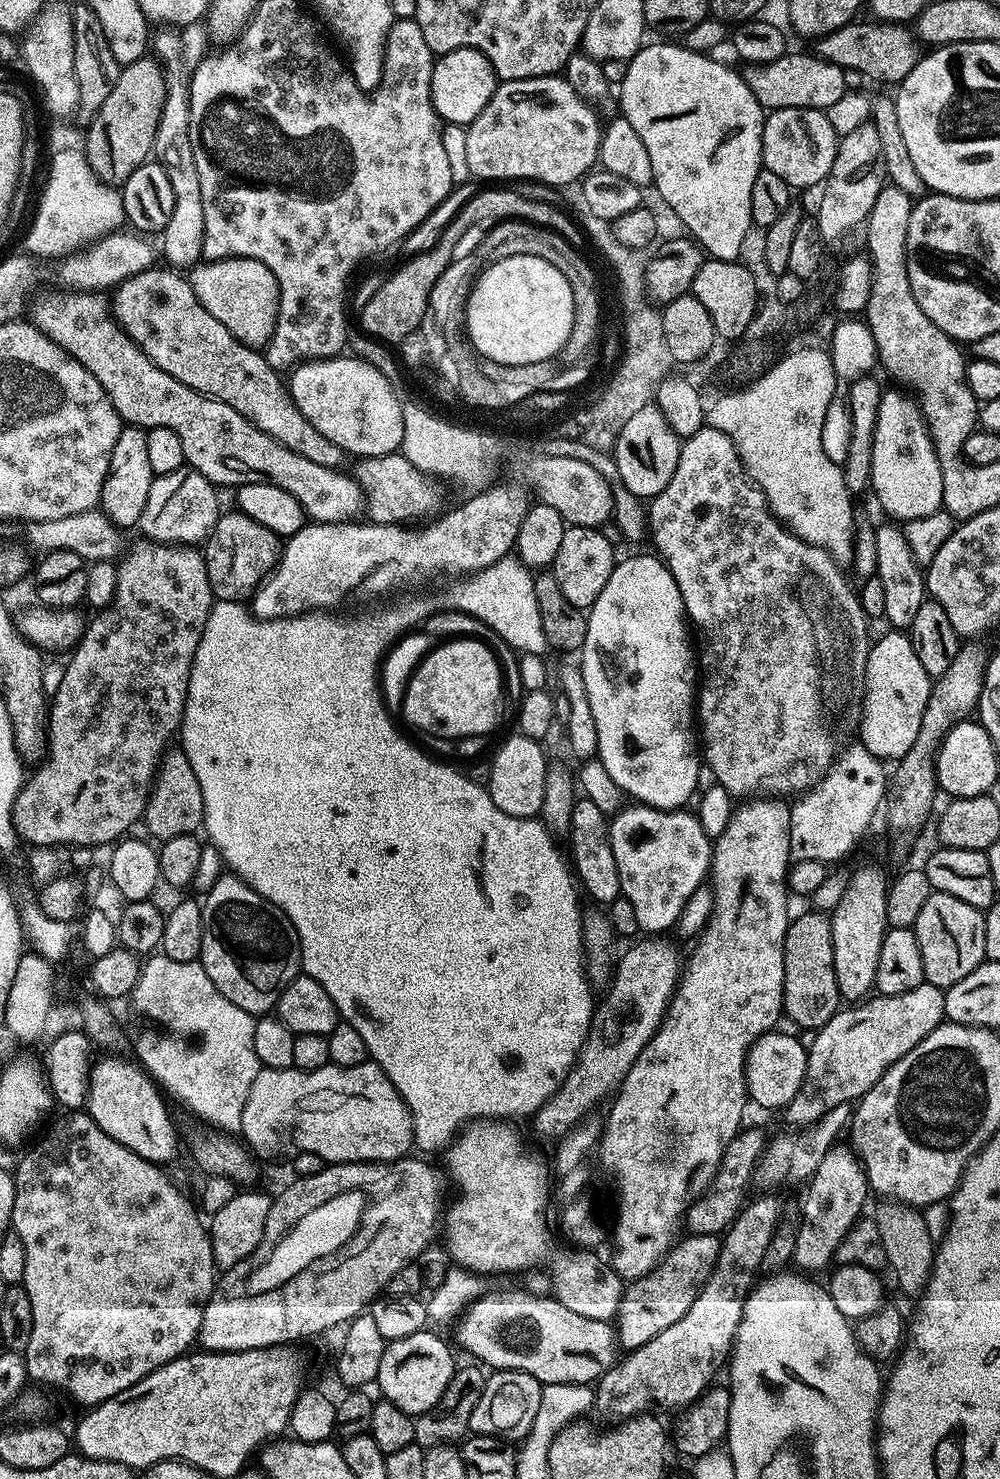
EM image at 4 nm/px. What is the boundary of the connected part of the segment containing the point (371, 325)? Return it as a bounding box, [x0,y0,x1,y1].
[360,252,434,346]

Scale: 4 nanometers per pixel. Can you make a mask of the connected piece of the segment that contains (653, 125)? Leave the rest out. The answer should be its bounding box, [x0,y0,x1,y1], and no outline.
[618,43,765,261]

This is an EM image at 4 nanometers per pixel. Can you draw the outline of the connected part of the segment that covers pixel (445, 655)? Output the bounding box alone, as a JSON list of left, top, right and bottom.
[402,639,502,737]

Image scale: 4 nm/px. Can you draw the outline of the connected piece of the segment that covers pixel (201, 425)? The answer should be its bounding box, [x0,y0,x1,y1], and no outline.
[34,290,366,524]

